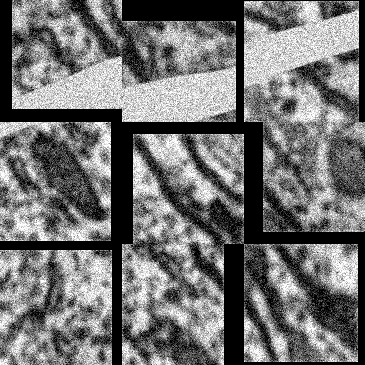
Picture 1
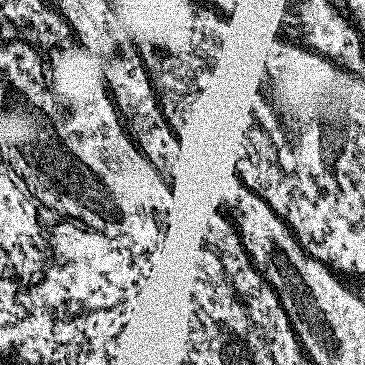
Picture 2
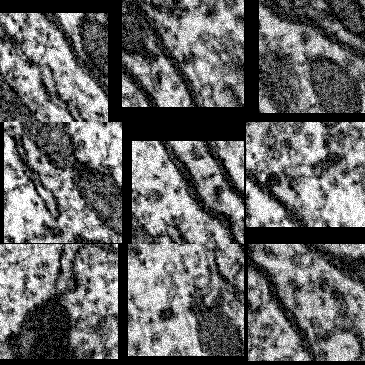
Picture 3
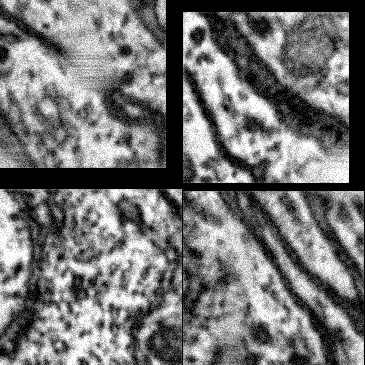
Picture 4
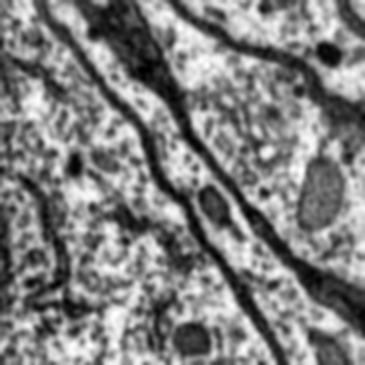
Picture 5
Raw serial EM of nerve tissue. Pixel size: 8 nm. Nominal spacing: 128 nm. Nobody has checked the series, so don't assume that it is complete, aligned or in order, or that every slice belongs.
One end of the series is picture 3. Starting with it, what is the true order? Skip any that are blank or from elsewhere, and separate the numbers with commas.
3, 2, 1, 5, 4

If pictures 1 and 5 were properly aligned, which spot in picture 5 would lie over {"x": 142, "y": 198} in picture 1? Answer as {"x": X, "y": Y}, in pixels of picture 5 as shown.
{"x": 126, "y": 157}

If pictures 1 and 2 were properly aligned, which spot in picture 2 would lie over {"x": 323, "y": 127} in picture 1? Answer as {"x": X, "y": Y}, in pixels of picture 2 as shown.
{"x": 309, "y": 127}

